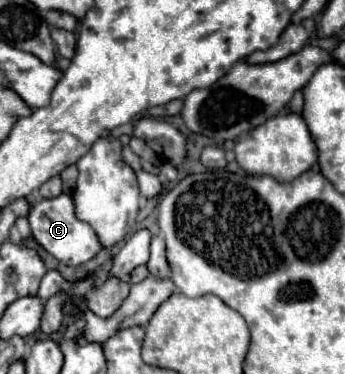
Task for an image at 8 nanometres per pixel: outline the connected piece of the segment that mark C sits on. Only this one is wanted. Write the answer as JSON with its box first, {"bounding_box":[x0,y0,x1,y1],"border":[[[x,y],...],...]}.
{"bounding_box":[27,193,101,267],"border":[[[61,193],[53,199],[39,199],[39,201],[31,203],[27,219],[31,225],[33,237],[39,241],[39,245],[43,245],[61,263],[77,267],[77,265],[89,261],[91,257],[95,257],[101,251],[101,243],[99,243],[97,233],[91,229],[91,225],[85,221],[79,221],[73,213],[75,211],[73,211],[71,195]]]}

